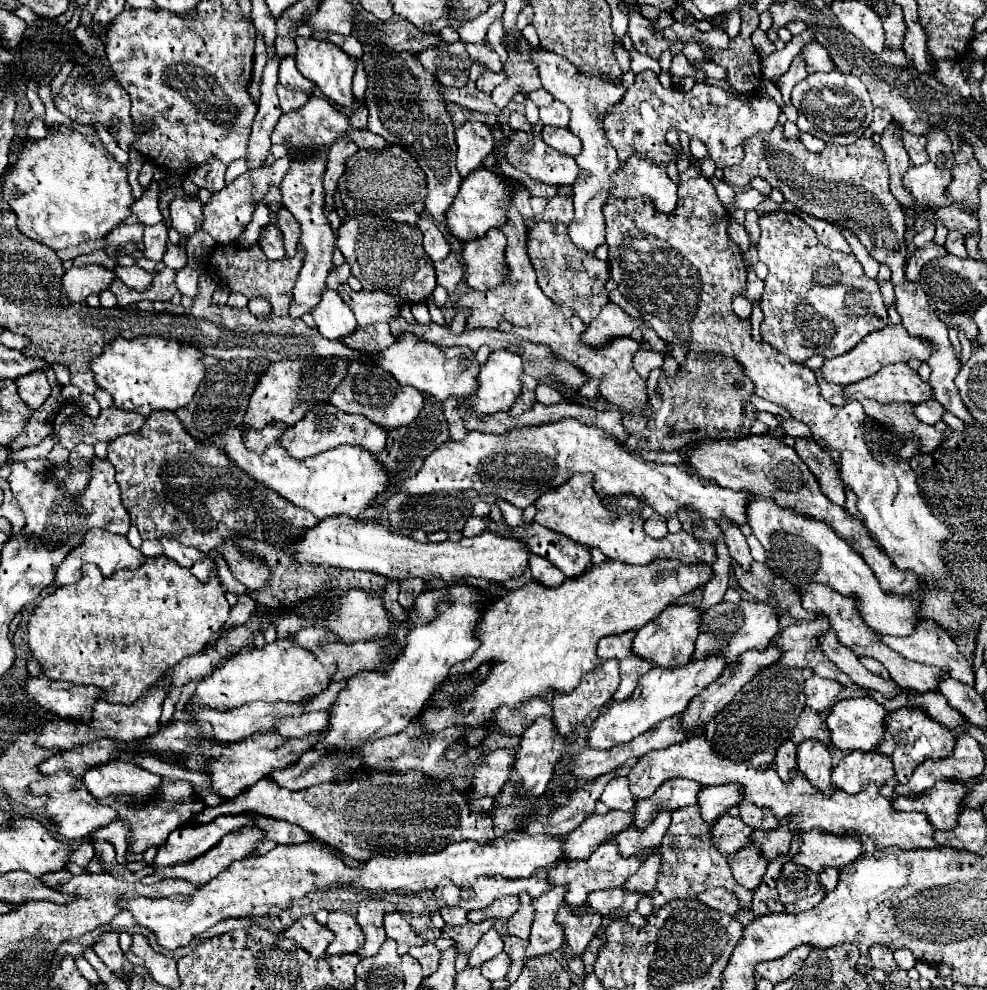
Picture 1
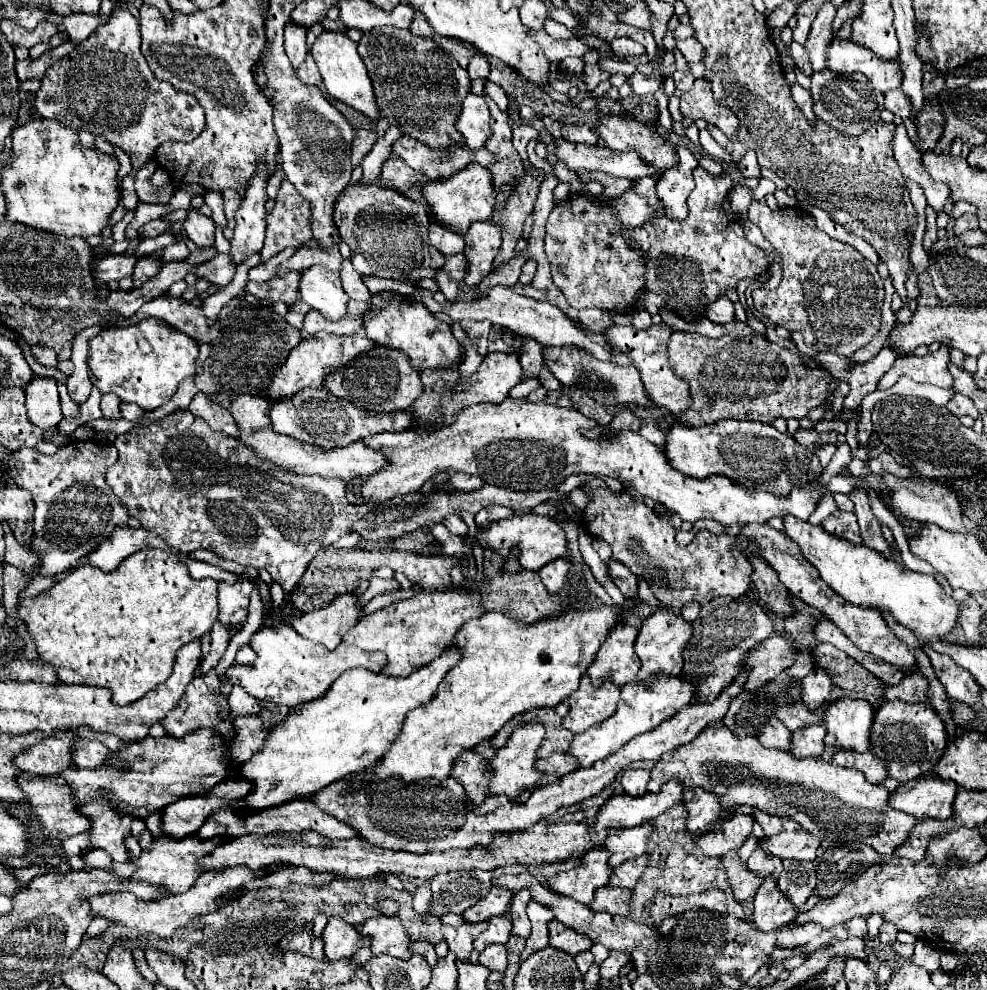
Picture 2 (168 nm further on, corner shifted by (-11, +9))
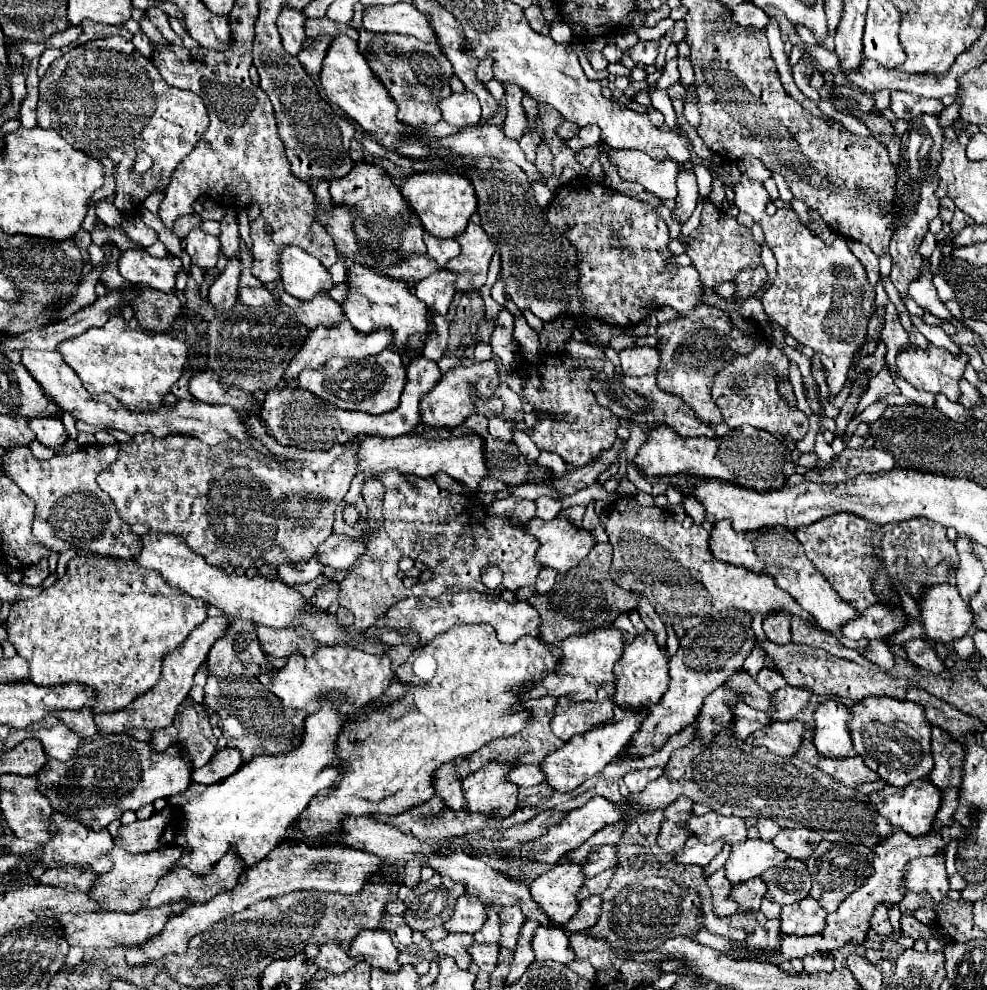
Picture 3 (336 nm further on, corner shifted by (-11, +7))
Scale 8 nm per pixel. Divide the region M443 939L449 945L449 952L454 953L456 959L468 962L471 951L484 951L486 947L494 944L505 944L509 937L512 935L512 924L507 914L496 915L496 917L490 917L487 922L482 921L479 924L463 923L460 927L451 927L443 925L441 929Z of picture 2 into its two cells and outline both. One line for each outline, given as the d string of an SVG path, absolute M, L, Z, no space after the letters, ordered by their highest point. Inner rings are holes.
M507 914L490 917L487 923L487 929L473 941L475 951L484 951L489 945L505 944L512 935L512 924Z
M482 921L479 924L463 923L460 927L451 927L443 925L441 934L443 939L449 945L449 952L454 953L456 959L468 962L471 951L473 951L473 941L487 929L488 923Z

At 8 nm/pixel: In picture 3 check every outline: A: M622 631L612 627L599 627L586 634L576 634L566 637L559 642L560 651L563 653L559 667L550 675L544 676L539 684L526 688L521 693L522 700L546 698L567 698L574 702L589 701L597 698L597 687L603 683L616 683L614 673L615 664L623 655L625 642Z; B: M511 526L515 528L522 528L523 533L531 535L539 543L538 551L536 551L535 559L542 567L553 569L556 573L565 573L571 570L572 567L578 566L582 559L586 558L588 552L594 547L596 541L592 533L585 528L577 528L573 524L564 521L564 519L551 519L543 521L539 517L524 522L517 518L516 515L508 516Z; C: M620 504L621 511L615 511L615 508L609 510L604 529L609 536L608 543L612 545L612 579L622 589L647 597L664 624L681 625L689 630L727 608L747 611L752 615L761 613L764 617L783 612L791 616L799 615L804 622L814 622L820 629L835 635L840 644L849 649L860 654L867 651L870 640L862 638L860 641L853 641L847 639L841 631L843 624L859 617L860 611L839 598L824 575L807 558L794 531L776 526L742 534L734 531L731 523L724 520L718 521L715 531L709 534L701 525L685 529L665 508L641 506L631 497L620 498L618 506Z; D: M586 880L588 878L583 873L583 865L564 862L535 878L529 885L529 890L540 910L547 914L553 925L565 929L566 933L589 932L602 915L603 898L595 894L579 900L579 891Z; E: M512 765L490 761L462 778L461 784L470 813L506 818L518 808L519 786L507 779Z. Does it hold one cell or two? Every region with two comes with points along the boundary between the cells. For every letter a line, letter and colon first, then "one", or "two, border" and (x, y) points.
A: one
B: one
C: two, border (710, 534), (709, 548), (716, 558), (755, 572), (769, 573), (774, 582), (814, 621)
D: two, border (582, 900), (575, 914), (563, 927)
E: one

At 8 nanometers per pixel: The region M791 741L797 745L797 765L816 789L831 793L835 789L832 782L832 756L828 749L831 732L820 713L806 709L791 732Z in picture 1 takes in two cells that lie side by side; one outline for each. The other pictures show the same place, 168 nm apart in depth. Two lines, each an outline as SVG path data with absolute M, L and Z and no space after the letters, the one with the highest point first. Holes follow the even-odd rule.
M812 708L806 709L800 714L800 719L791 732L791 741L799 745L803 740L815 739L824 744L829 749L831 744L831 732L827 729L826 721L822 719L820 713L812 711Z
M815 739L803 740L797 745L797 765L816 789L827 793L834 791L832 756L824 744Z

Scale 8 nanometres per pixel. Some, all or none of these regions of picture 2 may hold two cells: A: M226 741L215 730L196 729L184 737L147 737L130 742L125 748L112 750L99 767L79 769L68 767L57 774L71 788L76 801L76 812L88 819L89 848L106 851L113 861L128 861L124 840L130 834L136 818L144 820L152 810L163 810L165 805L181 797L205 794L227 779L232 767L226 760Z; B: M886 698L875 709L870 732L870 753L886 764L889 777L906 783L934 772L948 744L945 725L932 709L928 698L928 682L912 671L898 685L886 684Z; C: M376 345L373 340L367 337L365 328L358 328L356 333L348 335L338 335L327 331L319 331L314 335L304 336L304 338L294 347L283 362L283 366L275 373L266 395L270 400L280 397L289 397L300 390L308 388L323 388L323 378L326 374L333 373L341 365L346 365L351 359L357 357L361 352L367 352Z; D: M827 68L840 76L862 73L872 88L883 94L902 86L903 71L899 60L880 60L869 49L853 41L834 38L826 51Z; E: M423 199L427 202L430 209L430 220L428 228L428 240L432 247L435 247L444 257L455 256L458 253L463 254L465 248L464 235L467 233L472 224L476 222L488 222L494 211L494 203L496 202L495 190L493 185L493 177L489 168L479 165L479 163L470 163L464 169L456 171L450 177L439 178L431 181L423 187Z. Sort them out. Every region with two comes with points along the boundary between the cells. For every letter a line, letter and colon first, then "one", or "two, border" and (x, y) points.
A: two, border (76, 806), (85, 800), (102, 797), (116, 812), (122, 815), (131, 815), (135, 818)
B: two, border (885, 699), (899, 699), (911, 702), (926, 701), (928, 703)
C: one
D: one
E: two, border (432, 222), (448, 229), (463, 236)

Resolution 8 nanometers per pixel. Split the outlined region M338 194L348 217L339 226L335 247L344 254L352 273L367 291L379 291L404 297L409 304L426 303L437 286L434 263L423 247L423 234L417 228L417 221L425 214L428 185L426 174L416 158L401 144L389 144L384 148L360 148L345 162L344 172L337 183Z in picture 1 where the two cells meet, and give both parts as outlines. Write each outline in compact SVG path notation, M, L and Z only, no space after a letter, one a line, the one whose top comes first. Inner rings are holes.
M401 144L370 150L360 148L351 154L345 162L337 189L349 217L376 216L417 226L417 221L425 214L424 202L428 194L426 174L416 158Z
M376 216L347 217L339 226L335 247L344 254L352 273L367 291L404 297L409 304L426 303L437 286L434 263L423 247L423 234L417 226Z

